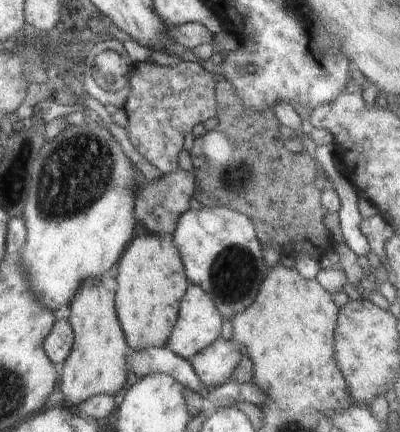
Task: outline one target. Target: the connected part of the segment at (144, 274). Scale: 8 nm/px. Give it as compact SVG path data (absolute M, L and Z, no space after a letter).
M142 230L136 233L122 253L113 271L118 287L115 292L116 316L121 324L128 346L135 350L146 348L164 348L170 338L170 332L176 324L180 301L184 298L188 284L184 264L172 238L162 238L161 235L148 233Z

